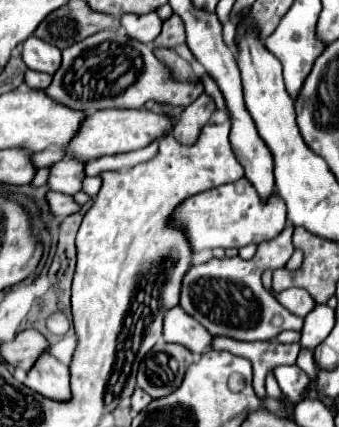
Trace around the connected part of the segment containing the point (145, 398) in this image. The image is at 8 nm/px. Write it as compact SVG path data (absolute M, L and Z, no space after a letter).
M135 387L133 395L131 395L131 407L133 407L135 411L141 411L141 409L145 409L145 405L149 405L149 401L153 401L153 399L151 399L143 389Z

